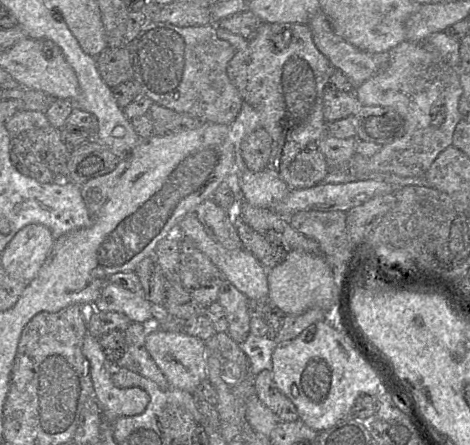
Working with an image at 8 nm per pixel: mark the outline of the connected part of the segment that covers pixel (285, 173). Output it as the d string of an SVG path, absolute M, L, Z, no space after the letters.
M264 22L258 29L257 34L248 40L246 48L237 50L227 65L227 74L232 84L237 88L243 102L249 104L259 115L260 127L268 132L272 139L271 155L266 170L271 171L283 180L291 189L305 189L313 187L323 181L330 171L325 156L319 150L320 142L328 135L327 125L323 116L323 93L329 86L331 76L335 71L331 62L318 50L313 42L311 30L307 24L295 23L268 23Z

